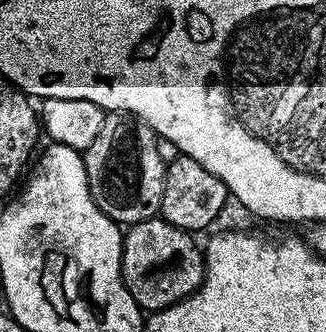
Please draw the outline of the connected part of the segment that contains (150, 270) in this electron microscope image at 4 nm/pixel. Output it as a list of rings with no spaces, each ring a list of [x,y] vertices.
[[[160,218],[144,220],[124,229],[121,237],[121,277],[131,298],[135,298],[137,305],[146,313],[170,308],[200,289],[205,280],[205,254],[202,245],[197,245],[193,240],[196,240],[194,233],[185,232],[179,226],[171,226],[171,222]]]

